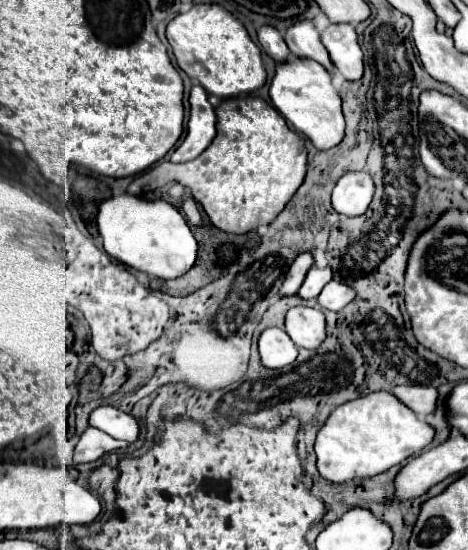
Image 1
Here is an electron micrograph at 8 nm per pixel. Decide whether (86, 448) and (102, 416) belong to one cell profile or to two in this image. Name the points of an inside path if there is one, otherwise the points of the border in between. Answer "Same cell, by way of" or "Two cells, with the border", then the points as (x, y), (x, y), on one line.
Two cells, with the border (90, 426), (100, 429), (102, 432), (113, 437), (113, 439), (127, 441), (130, 444)

